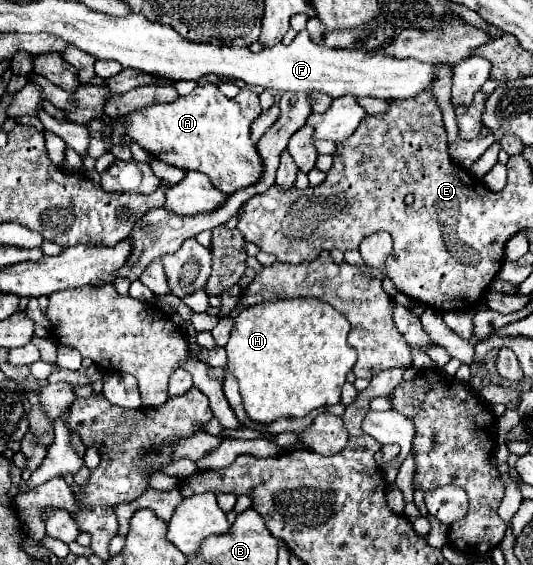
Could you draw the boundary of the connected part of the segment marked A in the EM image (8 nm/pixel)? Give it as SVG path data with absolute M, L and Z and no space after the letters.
M204 85L196 87L190 95L178 97L174 103L156 103L152 107L146 107L142 111L130 113L126 117L128 131L124 137L124 143L128 145L130 139L138 141L146 151L150 151L156 159L190 171L200 171L210 177L212 185L226 195L236 193L238 189L246 189L250 185L256 185L262 177L262 157L256 149L256 143L250 139L250 125L252 121L262 113L258 95L244 89L234 99L228 99L222 95L222 91L216 85Z

